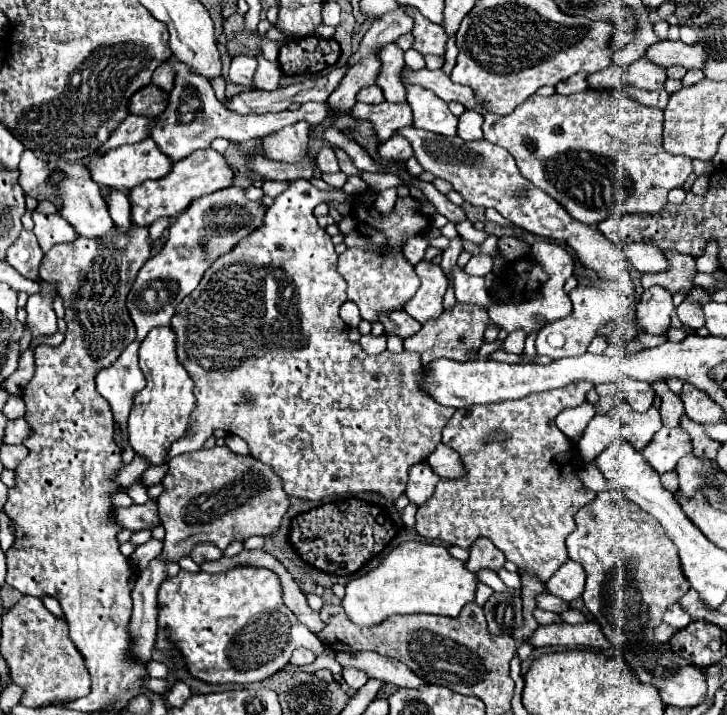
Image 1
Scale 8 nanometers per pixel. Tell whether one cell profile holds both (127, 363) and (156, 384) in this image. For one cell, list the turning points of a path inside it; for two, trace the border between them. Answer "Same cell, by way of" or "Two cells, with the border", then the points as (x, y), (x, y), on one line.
Two cells, with the border (130, 414), (134, 407), (135, 397), (138, 395), (138, 392), (141, 392), (146, 387), (145, 376), (141, 369), (139, 369), (138, 364), (140, 342)

